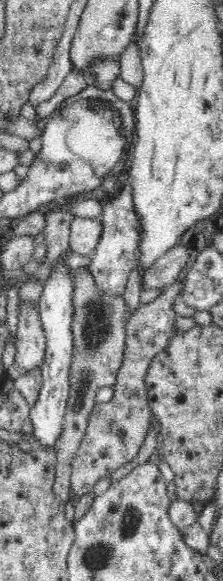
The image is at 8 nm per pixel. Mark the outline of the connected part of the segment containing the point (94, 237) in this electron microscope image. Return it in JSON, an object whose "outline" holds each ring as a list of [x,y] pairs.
{"outline":[[[76,217],[71,221],[69,251],[75,255],[90,256],[102,234],[100,218]]]}

